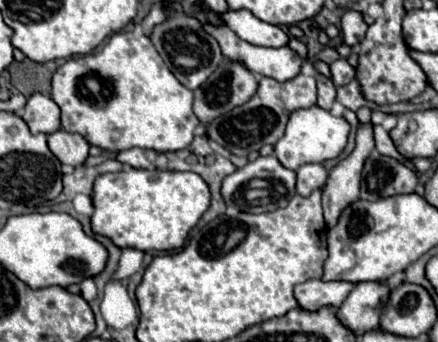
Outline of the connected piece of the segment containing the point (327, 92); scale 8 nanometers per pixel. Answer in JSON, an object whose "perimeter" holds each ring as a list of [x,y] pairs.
{"perimeter":[[[322,74],[316,76],[316,84],[318,84],[318,102],[316,104],[324,110],[330,110],[334,98],[336,98],[336,86],[332,84],[330,78],[326,78]]]}

